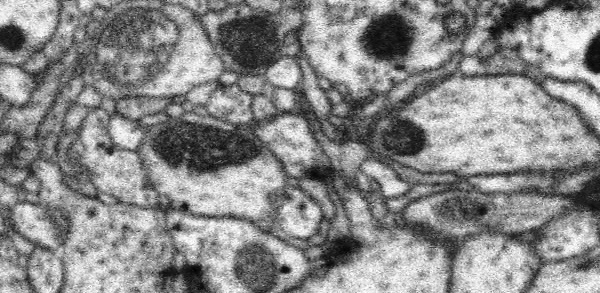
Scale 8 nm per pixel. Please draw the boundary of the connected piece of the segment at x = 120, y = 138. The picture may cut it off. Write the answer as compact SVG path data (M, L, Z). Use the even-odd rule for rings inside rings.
M120 113L109 117L108 131L112 144L126 149L127 151L138 151L144 137L146 127L140 126L138 120L131 120Z

